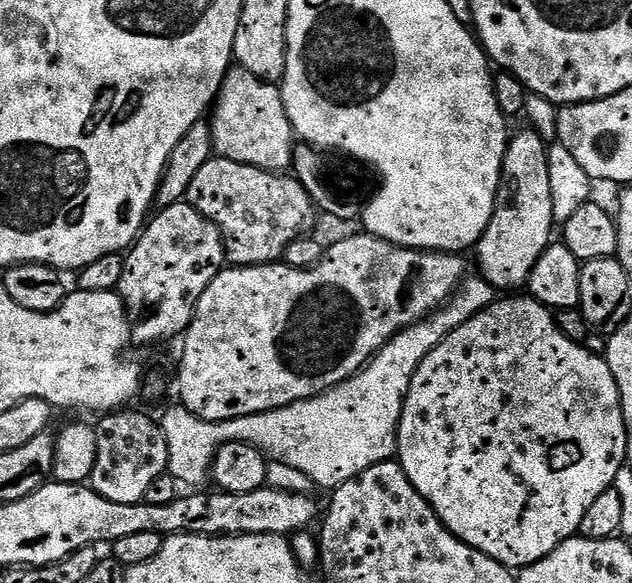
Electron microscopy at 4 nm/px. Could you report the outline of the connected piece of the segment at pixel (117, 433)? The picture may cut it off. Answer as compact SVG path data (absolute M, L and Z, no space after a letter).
M119 409L103 415L95 425L98 434L98 459L92 471L90 486L120 505L139 504L155 478L165 475L169 467L169 444L163 427L148 415L134 410Z

